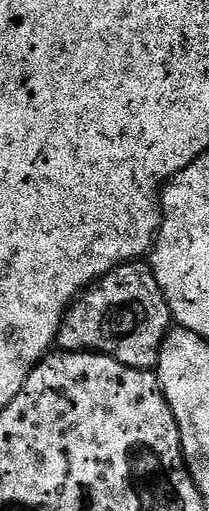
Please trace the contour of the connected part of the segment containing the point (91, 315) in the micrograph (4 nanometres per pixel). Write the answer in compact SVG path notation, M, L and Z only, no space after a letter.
M138 260L124 266L117 266L95 284L95 298L91 306L89 306L89 298L91 298L91 291L88 289L70 306L65 321L61 323L61 331L57 333L56 345L65 352L108 354L110 358L119 360L124 366L136 370L153 370L161 355L161 345L164 344L165 337L174 325L174 320L167 300L155 280L152 265Z

